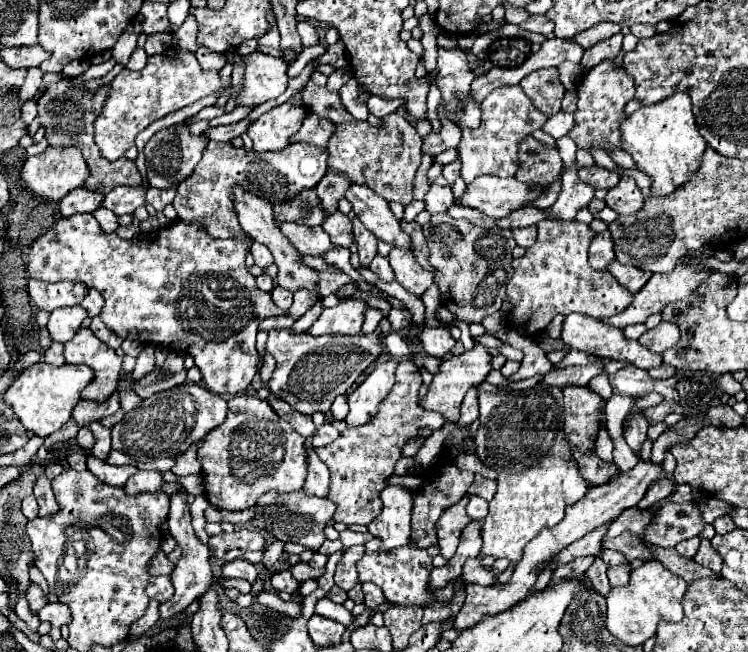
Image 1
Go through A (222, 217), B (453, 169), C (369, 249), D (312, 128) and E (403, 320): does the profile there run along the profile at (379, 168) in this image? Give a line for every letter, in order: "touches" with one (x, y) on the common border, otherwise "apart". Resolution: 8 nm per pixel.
A: touches (326, 160)
B: apart
C: apart
D: touches (329, 121)
E: apart

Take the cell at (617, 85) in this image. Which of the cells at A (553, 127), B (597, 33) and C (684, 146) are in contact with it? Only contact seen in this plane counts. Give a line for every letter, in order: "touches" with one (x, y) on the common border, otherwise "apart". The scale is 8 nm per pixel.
A: touches (573, 124)
B: apart
C: touches (620, 131)

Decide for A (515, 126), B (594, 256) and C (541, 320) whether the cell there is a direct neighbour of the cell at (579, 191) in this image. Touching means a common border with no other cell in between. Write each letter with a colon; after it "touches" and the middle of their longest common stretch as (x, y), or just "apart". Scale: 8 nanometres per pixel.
A: apart
B: apart
C: touches (559, 219)

